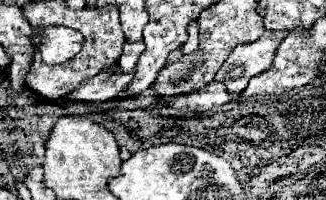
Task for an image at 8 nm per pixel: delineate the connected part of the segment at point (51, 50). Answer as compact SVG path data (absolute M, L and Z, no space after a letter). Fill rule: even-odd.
M66 26L42 28L38 50L46 64L64 64L80 52L82 40L84 36L80 32Z

